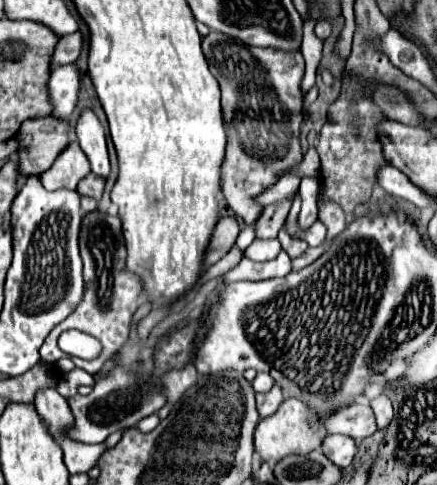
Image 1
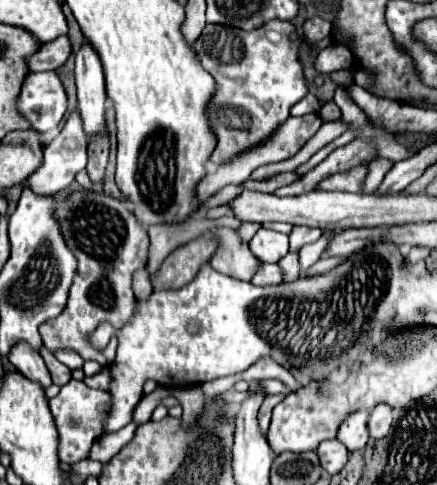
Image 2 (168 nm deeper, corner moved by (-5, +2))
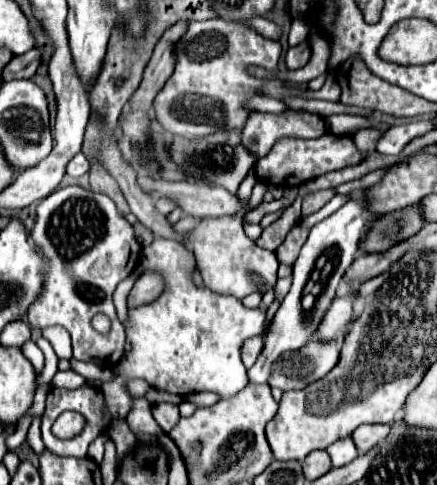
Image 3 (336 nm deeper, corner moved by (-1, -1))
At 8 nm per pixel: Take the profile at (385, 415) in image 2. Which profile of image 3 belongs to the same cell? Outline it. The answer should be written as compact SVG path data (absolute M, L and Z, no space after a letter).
M362 424L362 426L358 426L354 430L352 438L354 438L354 444L356 444L358 452L368 452L376 444L386 440L388 434L390 434L390 426L388 424Z

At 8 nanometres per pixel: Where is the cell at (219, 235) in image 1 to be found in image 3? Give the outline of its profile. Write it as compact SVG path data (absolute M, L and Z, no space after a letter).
M144 272L136 280L136 284L134 284L134 288L132 288L130 296L128 296L128 306L148 304L148 302L156 300L162 292L164 292L164 278L162 278L162 274L158 274L158 272Z

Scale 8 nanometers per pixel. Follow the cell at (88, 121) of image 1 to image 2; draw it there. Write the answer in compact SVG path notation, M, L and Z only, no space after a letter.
M84 39L80 51L76 53L76 89L78 89L78 109L84 121L84 131L90 137L104 133L104 73L102 61L94 47Z

